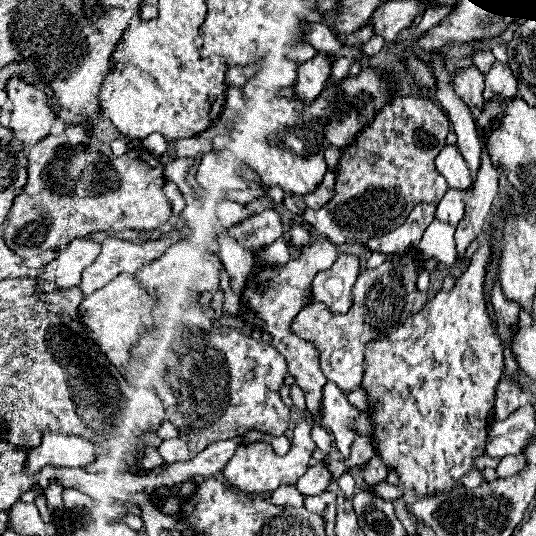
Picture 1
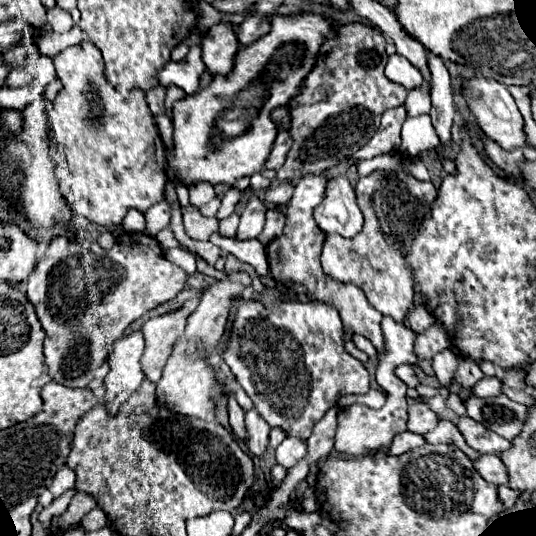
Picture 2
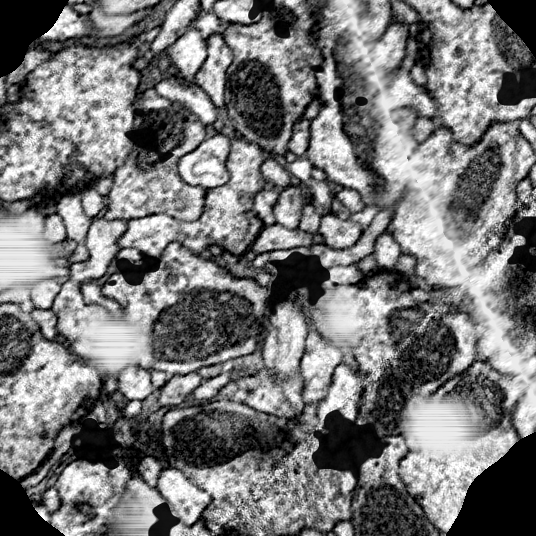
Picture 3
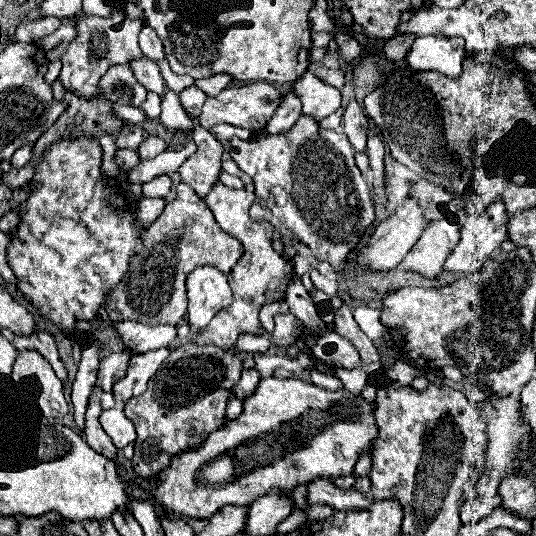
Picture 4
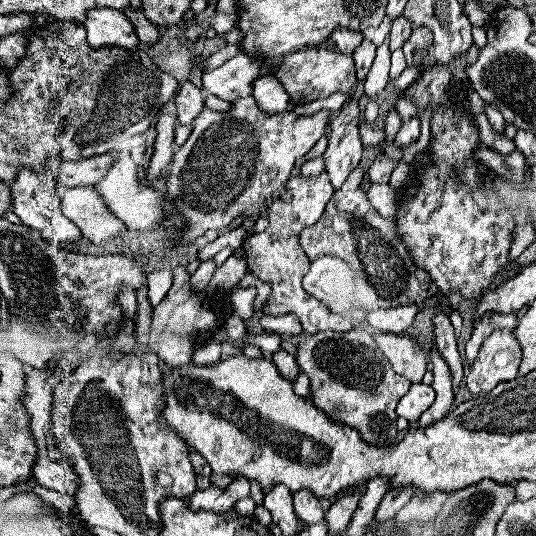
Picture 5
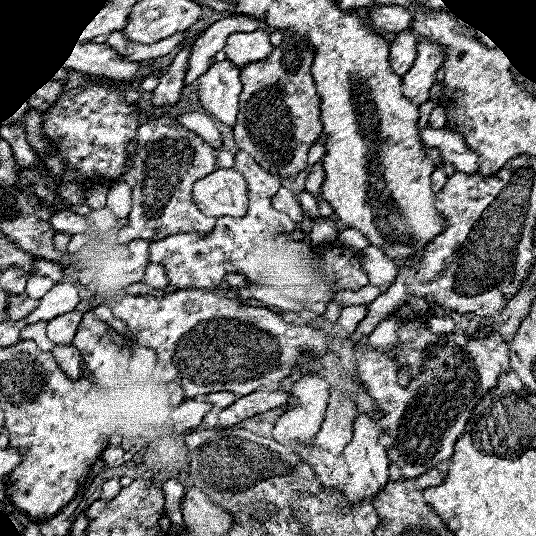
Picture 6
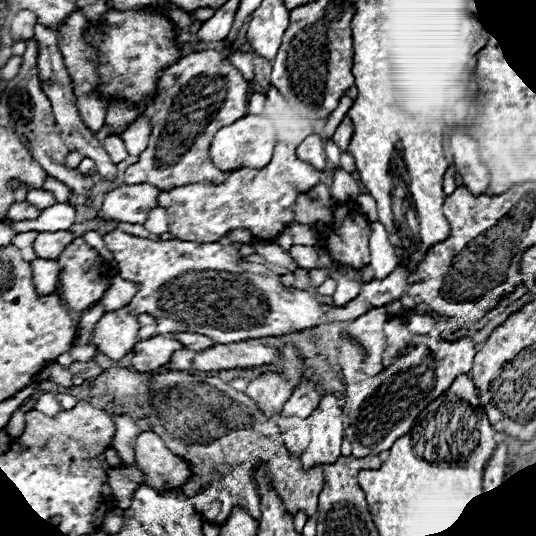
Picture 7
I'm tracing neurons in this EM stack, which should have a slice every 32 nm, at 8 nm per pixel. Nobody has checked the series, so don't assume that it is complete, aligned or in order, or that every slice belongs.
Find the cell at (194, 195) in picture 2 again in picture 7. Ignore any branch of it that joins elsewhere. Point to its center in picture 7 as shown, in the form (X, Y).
(367, 205)

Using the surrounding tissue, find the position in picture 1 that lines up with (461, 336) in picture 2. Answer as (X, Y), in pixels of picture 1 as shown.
(387, 433)

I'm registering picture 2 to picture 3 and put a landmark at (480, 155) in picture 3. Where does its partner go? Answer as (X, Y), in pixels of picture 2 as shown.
(100, 86)

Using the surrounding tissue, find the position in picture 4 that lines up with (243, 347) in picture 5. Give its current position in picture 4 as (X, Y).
(287, 369)

